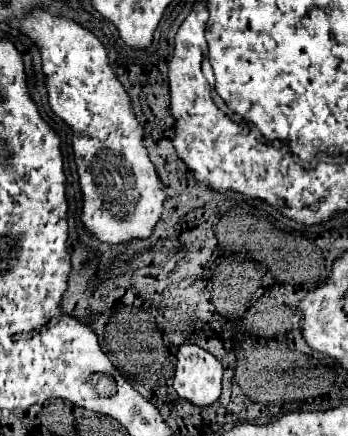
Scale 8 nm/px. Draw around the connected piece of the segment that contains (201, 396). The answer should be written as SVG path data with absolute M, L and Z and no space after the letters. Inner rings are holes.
M183 344L177 350L173 388L197 406L209 406L221 396L221 362L197 344Z

